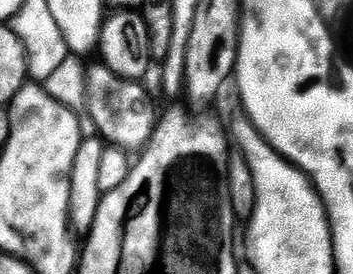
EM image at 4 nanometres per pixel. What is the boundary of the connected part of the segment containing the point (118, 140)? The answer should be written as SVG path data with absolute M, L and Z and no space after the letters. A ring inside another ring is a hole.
M102 63L96 65L96 69L93 70L92 68L87 74L86 100L89 102L89 108L91 107L91 121L99 128L97 130L98 136L106 139L112 146L124 151L132 151L131 149L142 150L147 142L151 140L152 135L154 135L157 124L157 111L155 115L154 103L146 101L147 93L142 89L144 86L140 82L127 81Z

